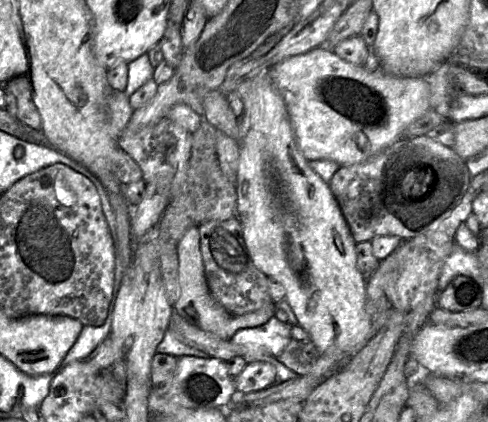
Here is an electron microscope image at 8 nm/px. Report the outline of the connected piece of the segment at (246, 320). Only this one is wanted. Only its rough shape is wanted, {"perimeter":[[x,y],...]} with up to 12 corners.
{"perimeter":[[197,226],[177,247],[180,293],[173,310],[221,338],[263,325],[270,301],[236,316],[213,298],[205,276]]}

